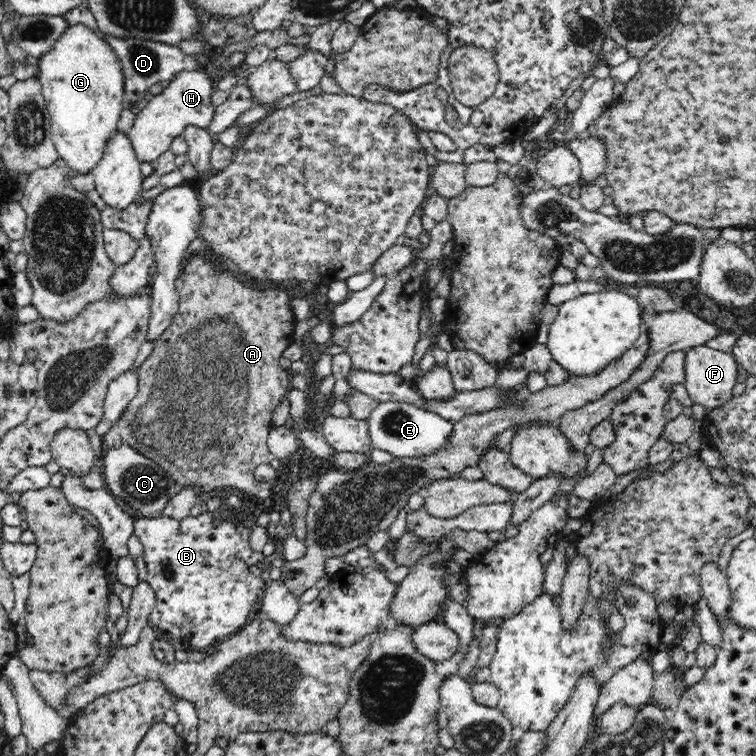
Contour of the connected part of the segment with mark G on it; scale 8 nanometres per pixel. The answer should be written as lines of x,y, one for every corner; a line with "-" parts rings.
82,23
69,26
47,53
39,59
36,70
40,71
38,81
42,84
42,94
46,101
47,118
50,120
52,140
58,156
66,161
68,168
76,174
86,174
102,158
109,138
117,132
118,118
124,110
124,74
118,55
108,45
106,39
94,33

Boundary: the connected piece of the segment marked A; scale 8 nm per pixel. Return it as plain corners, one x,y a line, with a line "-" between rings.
208,254
189,256
188,262
182,269
182,274
176,279
175,287
179,296
178,312
174,314
174,320
166,328
166,332
154,343
151,354
137,370
138,392
132,399
132,403
126,408
126,411
123,411
122,417
117,419
111,430
103,436
104,448
114,448
122,444
132,446
137,452
164,468
166,473
179,486
186,484
188,487
194,487
196,485
208,493
214,490
221,490
221,488
226,490
238,489
243,493
258,496
260,499
270,498
276,492
274,480
258,482
254,478
254,472
256,472
256,468
260,464
270,464
274,468
282,464
278,458
270,453
267,439
273,428
272,414
274,414
275,408
281,404
282,398
288,395
288,390
291,387
290,373
288,373
288,369
281,367
278,361
280,356
283,356
282,352
290,346
290,341
294,334
296,320
290,305
290,294
286,290
258,290
258,288
252,288
252,286
240,282
233,271
216,263

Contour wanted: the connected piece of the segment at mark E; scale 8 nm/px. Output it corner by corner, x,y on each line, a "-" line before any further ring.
397,401
380,403
372,410
367,424
373,449
386,451
398,459
421,458
435,454
449,442
454,431
453,422
441,418
438,414

